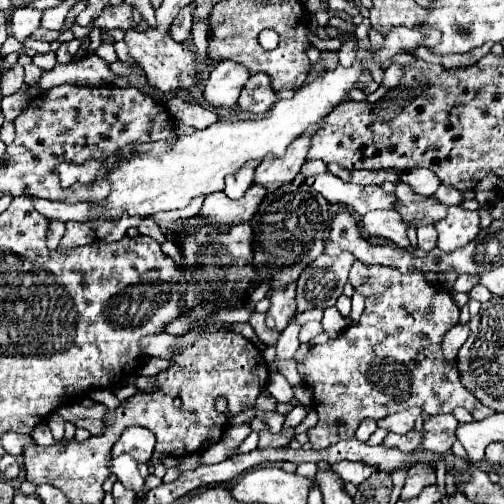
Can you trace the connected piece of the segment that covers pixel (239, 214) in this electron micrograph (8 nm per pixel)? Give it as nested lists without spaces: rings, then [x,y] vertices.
[[[255,185],[249,187],[247,193],[237,201],[229,199],[225,193],[213,193],[205,197],[197,217],[203,219],[205,223],[215,223],[217,229],[221,231],[229,231],[231,225],[251,221],[263,197],[265,197],[265,191]]]

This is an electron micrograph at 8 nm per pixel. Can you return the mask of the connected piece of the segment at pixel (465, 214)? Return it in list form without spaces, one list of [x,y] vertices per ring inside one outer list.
[[[449,207],[447,217],[435,223],[439,233],[437,247],[445,253],[451,253],[459,247],[465,247],[479,233],[479,215],[477,211],[465,211],[461,207]]]

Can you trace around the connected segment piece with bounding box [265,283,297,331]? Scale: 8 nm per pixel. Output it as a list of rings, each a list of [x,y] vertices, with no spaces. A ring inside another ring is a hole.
[[[295,283],[287,285],[285,291],[271,293],[271,307],[265,315],[273,317],[277,331],[283,331],[285,325],[289,325],[291,317],[295,317],[295,313]]]

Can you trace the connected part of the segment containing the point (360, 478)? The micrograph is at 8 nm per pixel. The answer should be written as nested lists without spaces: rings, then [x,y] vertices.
[[[341,461],[337,465],[331,467],[331,471],[335,471],[343,481],[351,481],[353,485],[359,485],[365,481],[365,477],[369,477],[373,471],[377,471],[375,467],[367,467],[363,463],[349,463],[349,461]]]

